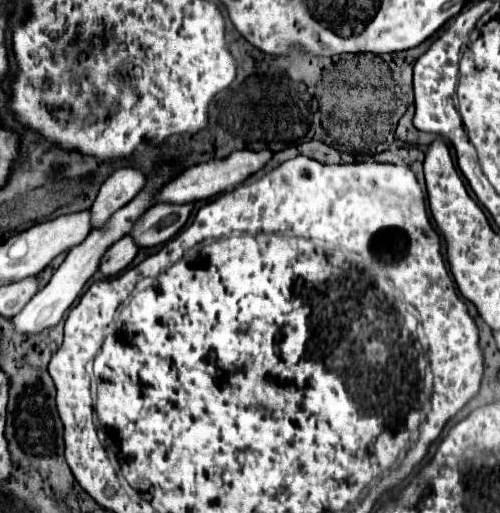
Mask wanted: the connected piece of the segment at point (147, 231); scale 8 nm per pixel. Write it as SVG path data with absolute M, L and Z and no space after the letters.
M155 205L147 209L147 213L137 219L137 223L129 229L129 237L133 237L137 247L155 247L161 243L167 243L173 235L179 233L179 229L189 219L193 205Z

